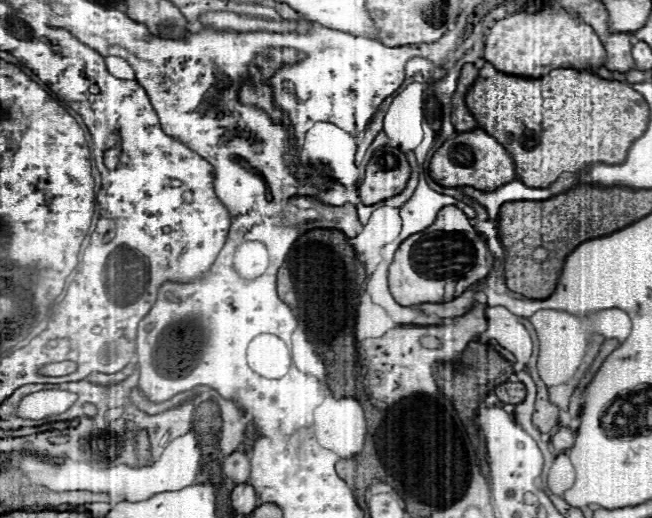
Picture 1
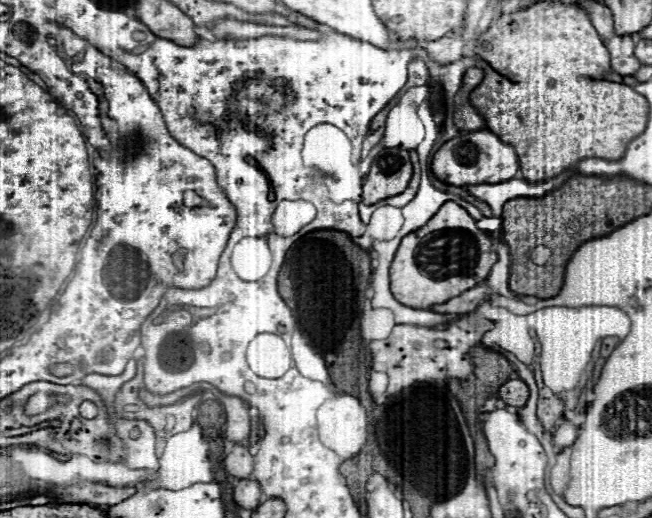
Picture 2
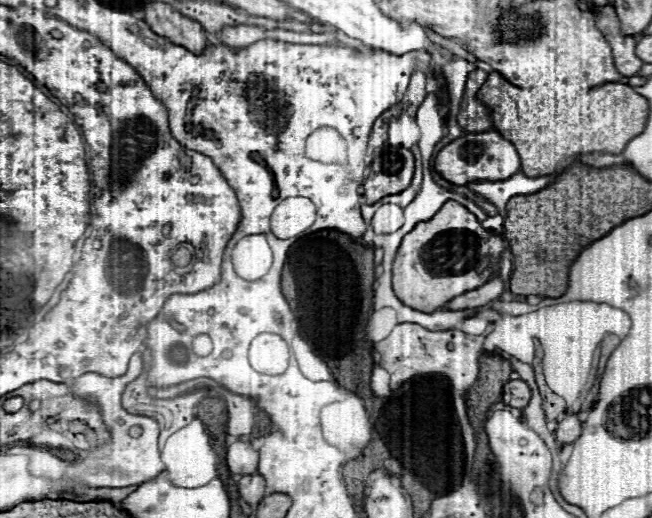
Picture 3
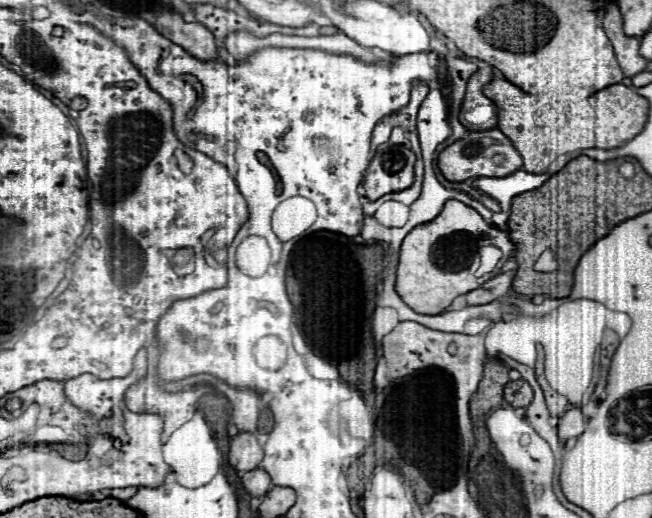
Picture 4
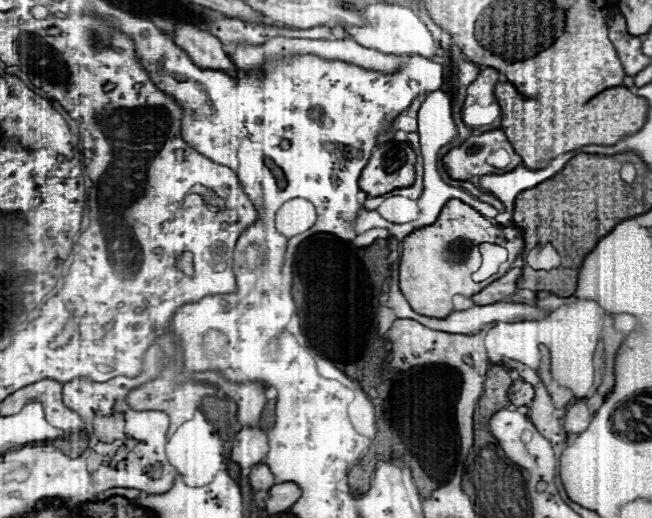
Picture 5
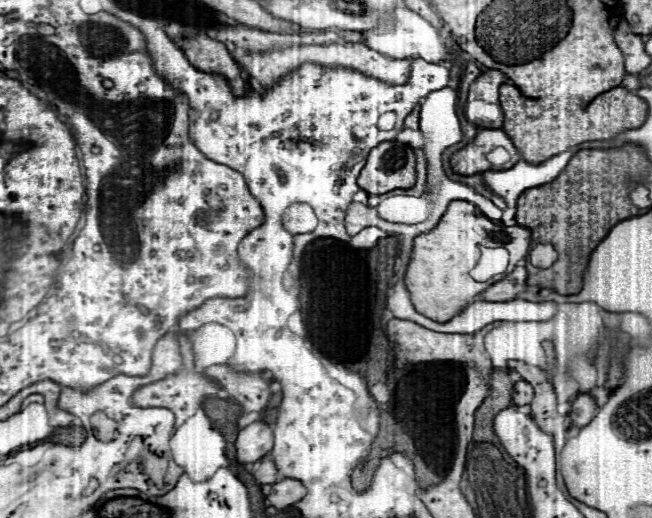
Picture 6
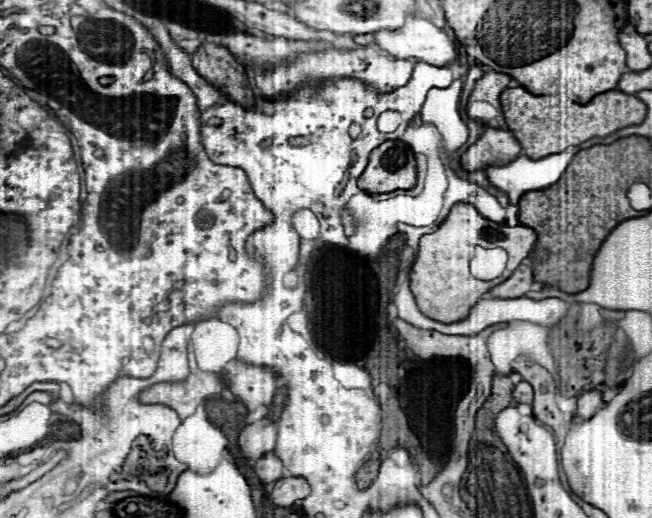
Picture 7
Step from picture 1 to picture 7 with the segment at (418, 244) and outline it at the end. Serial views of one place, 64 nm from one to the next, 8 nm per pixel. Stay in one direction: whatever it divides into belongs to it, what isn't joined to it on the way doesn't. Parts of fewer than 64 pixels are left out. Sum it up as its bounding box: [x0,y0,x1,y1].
[410,204,536,324]

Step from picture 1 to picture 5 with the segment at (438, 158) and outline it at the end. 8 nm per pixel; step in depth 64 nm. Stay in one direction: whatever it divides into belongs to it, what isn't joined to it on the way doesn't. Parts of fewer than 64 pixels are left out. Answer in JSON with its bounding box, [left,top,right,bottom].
[444,130,522,180]

